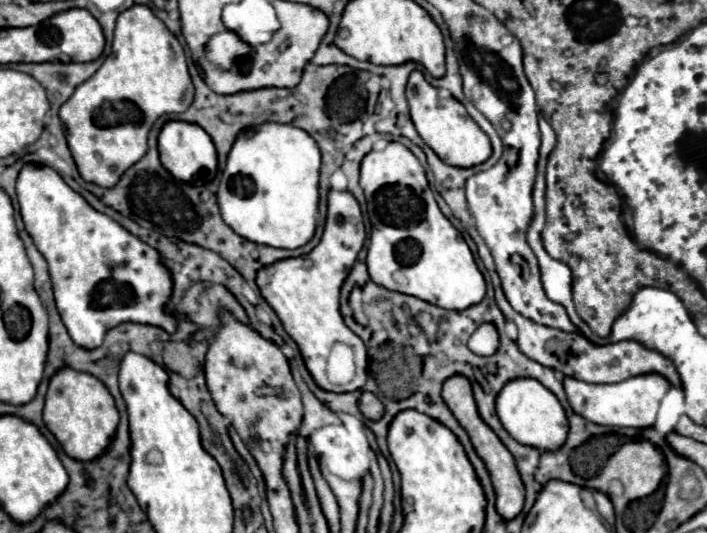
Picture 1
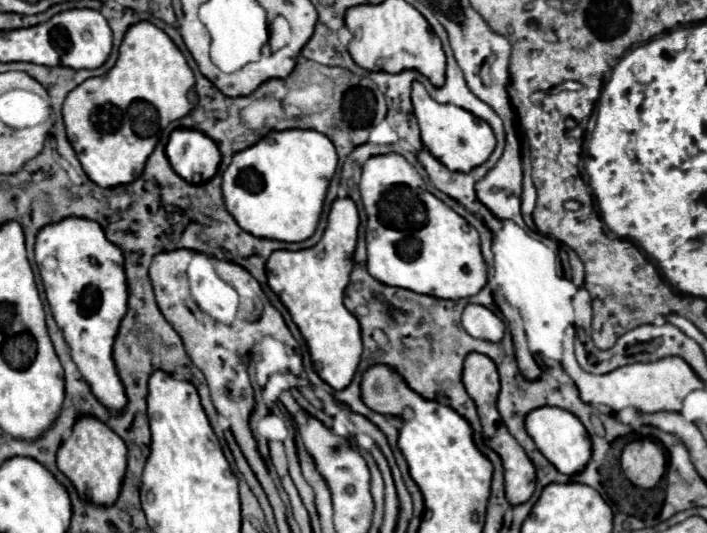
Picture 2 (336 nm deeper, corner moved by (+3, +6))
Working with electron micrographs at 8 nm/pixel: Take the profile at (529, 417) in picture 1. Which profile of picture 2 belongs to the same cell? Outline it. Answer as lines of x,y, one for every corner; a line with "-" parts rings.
545,406
545,408
535,408
525,416
525,430
541,450
541,454
565,476
571,476
575,472
581,472
591,456
591,440
577,416
573,416
567,410

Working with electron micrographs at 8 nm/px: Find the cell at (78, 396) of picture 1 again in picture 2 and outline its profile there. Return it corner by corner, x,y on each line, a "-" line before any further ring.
85,414
75,420
71,436
61,442
57,450
57,468
75,484
83,500
109,506
117,500
121,490
127,468
127,446
105,422

